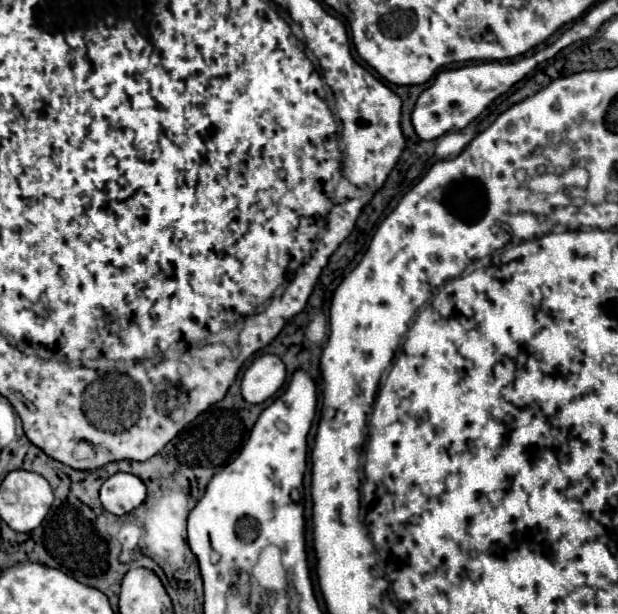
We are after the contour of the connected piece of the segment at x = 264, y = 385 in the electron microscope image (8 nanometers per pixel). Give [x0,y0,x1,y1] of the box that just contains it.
[242,354,286,404]

